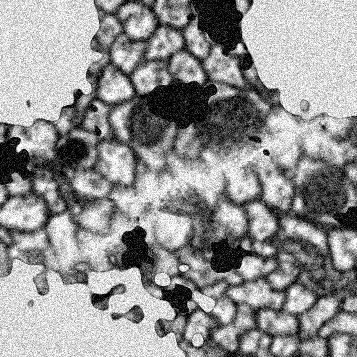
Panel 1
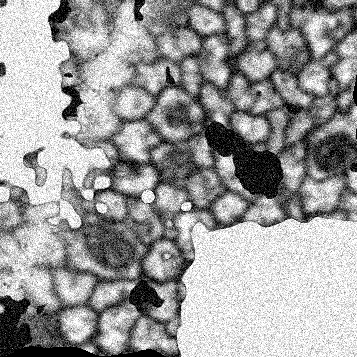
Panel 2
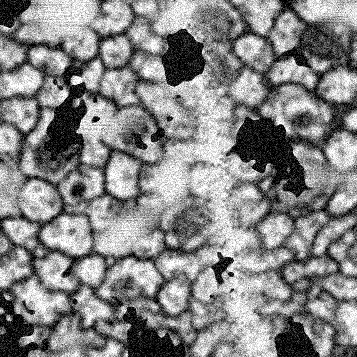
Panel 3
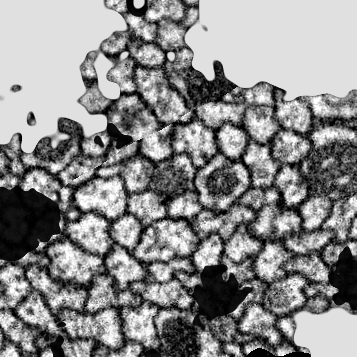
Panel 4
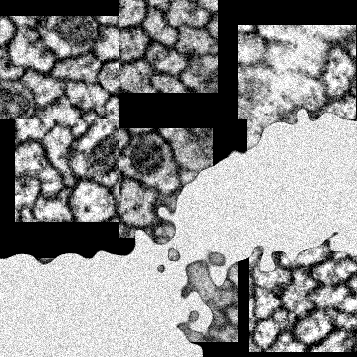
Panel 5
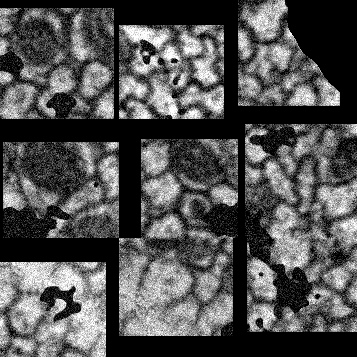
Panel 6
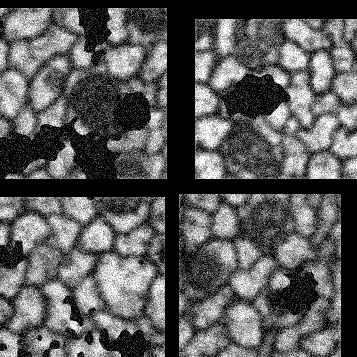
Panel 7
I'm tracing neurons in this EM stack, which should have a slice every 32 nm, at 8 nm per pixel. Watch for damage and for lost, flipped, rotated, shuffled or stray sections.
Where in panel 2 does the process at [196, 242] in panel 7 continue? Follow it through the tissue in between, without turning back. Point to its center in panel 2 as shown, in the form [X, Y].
[167, 199]

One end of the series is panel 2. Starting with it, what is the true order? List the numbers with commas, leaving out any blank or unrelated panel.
2, 4, 3, 5, 6, 1, 7

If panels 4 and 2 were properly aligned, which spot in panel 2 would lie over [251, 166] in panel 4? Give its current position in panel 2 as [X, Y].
[161, 84]

